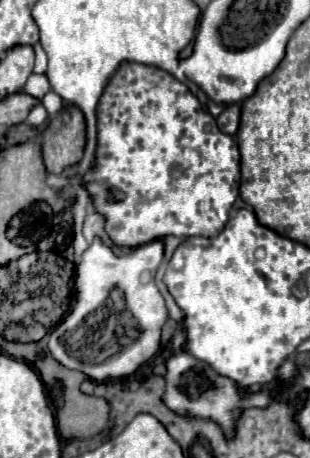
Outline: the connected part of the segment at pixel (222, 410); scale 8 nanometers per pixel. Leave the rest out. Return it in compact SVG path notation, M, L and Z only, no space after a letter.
M182 350L168 358L166 362L166 392L164 402L170 410L178 414L188 414L196 418L210 418L218 422L228 438L234 436L234 424L242 410L246 408L266 408L270 404L270 392L260 390L256 394L242 396L236 384L224 376L218 376L206 362L196 360L188 350Z

